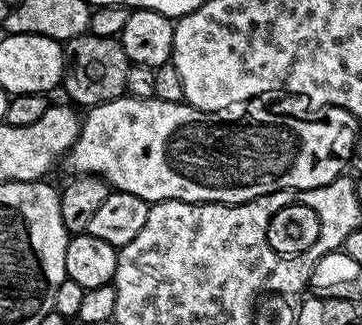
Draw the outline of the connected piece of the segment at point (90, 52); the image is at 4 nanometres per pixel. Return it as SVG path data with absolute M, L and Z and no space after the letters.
M85 32L63 45L62 92L67 92L76 106L90 107L109 103L126 94L125 75L129 75L131 65L131 60L125 55L125 47L118 37L102 37Z

